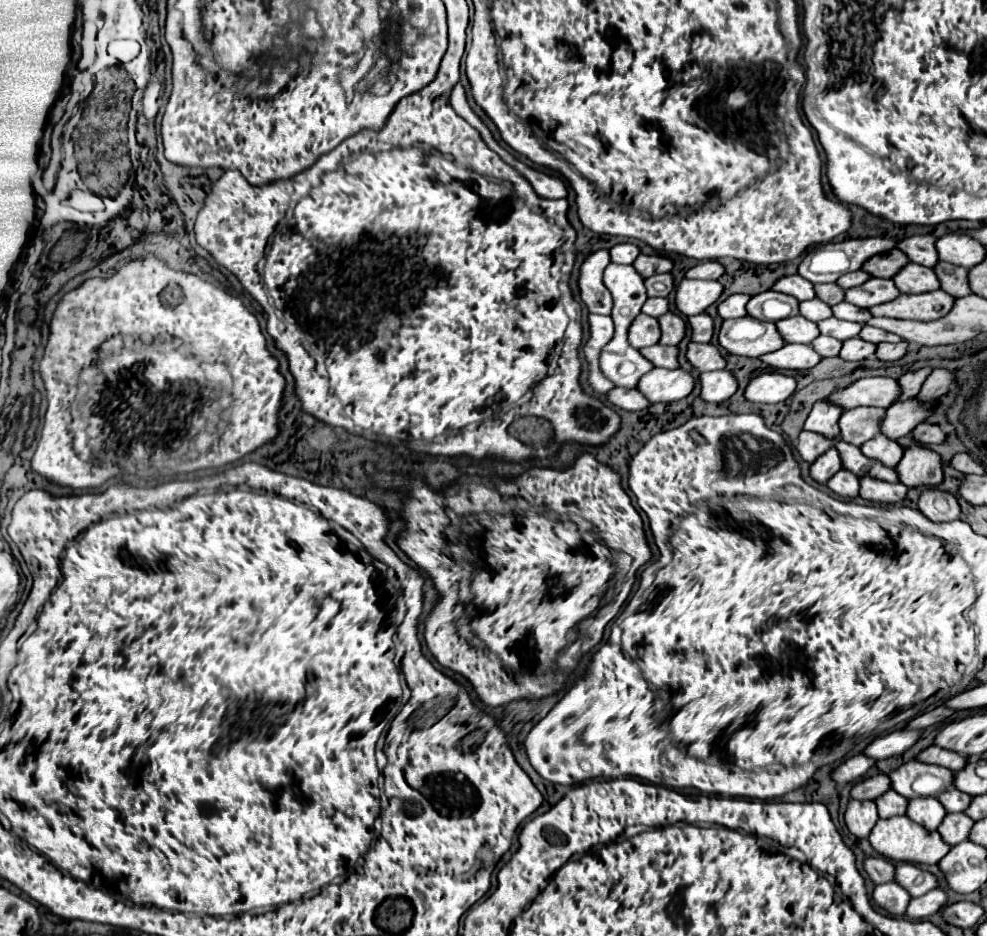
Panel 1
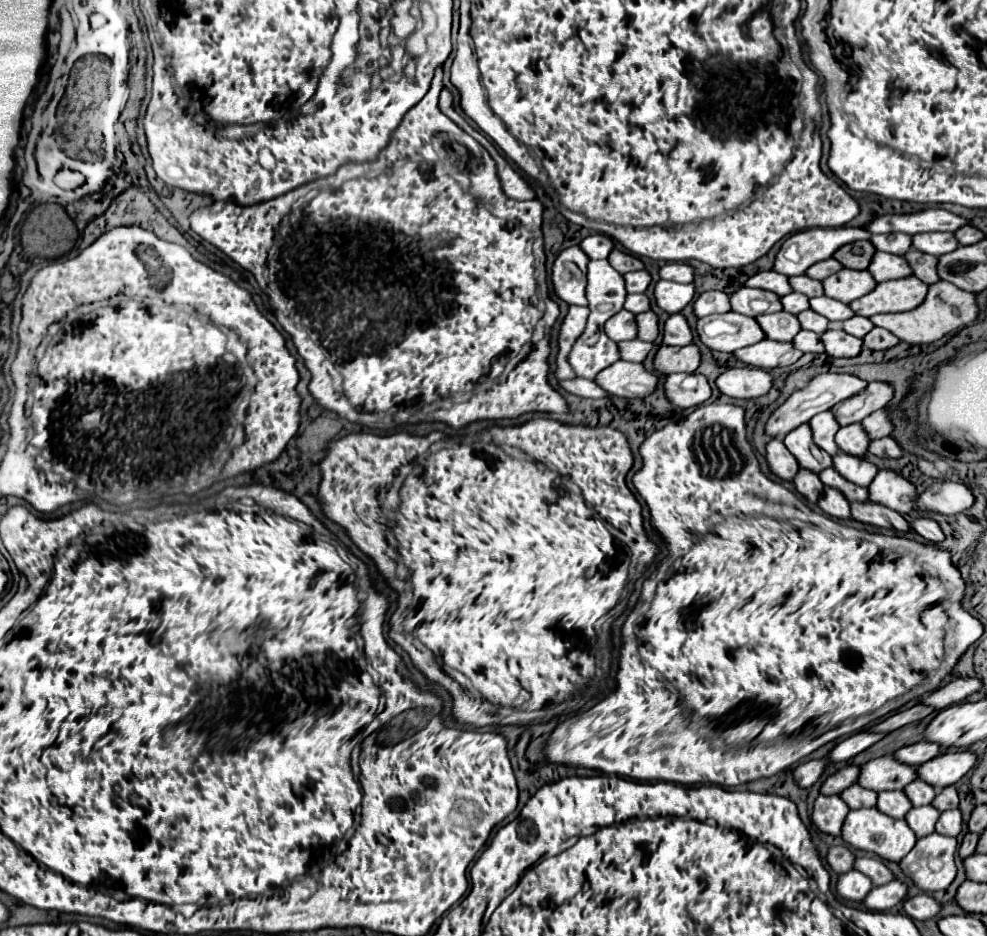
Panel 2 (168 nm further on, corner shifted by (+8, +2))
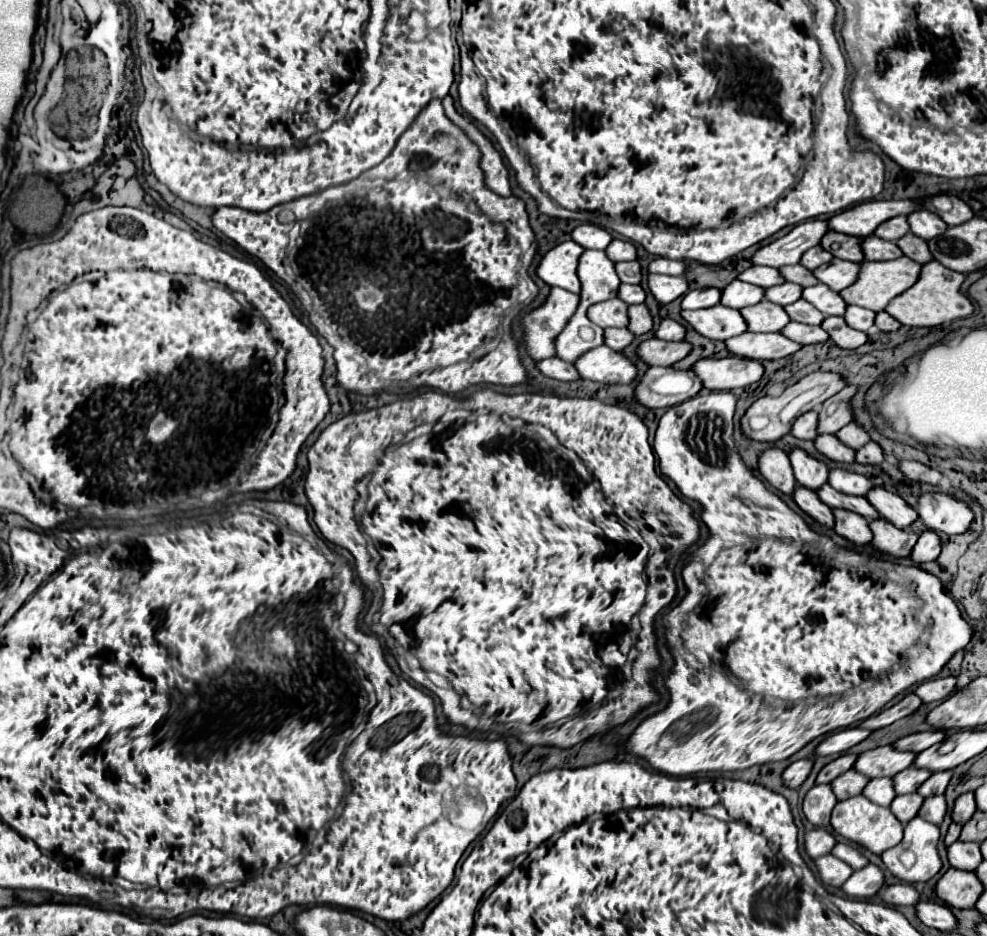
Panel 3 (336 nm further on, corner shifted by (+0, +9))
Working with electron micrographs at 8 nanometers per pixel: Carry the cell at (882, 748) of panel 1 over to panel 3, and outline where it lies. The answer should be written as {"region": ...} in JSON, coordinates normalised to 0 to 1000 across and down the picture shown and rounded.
{"region":[[[861,777],[861,779],[853,779],[841,787],[837,787],[829,800],[827,807],[851,807],[857,804],[859,800],[863,800],[865,796],[873,794],[877,787],[881,787],[879,779],[873,777]]]}

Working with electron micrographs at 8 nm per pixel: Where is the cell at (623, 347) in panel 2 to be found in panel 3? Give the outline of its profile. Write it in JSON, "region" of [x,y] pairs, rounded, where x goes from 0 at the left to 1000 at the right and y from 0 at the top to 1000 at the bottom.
{"region":[[[614,351],[614,369],[622,375],[632,375],[642,364],[642,358],[634,351]]]}

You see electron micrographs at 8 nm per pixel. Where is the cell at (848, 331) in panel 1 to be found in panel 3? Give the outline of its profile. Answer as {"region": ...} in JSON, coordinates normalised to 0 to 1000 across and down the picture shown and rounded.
{"region":[[[811,319],[809,324],[802,324],[802,326],[796,326],[794,328],[796,334],[800,337],[802,343],[809,343],[809,345],[819,345],[819,347],[831,347],[837,339],[825,328],[821,326],[817,319]]]}

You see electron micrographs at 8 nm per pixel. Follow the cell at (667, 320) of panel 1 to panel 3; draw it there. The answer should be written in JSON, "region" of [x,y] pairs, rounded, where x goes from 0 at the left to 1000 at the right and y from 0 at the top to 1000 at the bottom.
{"region":[[[650,324],[650,326],[638,326],[638,354],[642,358],[652,358],[661,351],[663,343],[659,337],[659,330]]]}

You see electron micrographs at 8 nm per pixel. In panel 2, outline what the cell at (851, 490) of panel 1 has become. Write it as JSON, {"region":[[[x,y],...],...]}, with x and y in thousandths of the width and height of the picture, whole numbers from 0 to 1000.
{"region":[[[835,521],[831,532],[829,532],[829,543],[845,553],[845,556],[861,556],[861,538],[857,536],[857,532],[845,524],[845,521]]]}

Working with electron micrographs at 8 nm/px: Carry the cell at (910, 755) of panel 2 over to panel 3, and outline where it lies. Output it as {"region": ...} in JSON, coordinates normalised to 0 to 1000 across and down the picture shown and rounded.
{"region":[[[936,781],[936,783],[926,783],[926,785],[918,785],[914,790],[910,790],[906,794],[906,798],[910,802],[924,802],[924,804],[932,804],[948,794],[954,794],[958,790],[958,785],[954,781]]]}

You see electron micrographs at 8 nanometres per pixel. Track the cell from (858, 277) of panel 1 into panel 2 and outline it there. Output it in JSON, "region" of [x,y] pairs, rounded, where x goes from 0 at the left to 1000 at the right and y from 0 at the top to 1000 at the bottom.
{"region":[[[839,276],[837,280],[827,280],[825,284],[821,284],[821,288],[817,288],[817,295],[825,297],[825,299],[835,299],[837,295],[849,291],[853,286],[853,282],[845,276]]]}

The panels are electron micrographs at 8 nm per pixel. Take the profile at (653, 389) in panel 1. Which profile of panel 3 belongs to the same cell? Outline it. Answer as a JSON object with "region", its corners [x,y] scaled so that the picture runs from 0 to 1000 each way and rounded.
{"region":[[[614,369],[604,371],[602,375],[596,375],[582,390],[590,401],[590,405],[606,407],[614,411],[638,411],[638,409],[644,409],[646,405],[644,390],[636,381],[632,381],[630,377]]]}

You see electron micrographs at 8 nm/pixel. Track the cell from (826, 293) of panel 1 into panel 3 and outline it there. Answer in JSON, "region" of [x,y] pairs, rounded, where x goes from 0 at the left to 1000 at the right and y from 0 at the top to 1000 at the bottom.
{"region":[[[800,283],[800,285],[792,285],[790,292],[796,296],[796,300],[809,302],[813,307],[821,307],[821,304],[829,304],[829,298],[825,298],[825,292],[819,290],[813,283]]]}

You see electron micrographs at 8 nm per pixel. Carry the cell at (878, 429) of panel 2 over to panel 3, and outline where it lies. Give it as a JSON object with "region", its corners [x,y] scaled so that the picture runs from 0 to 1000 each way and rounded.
{"region":[[[861,450],[857,456],[853,456],[849,463],[849,469],[853,469],[857,475],[865,478],[865,480],[871,480],[873,475],[877,475],[881,471],[881,465],[879,460],[875,458],[875,454],[871,454],[869,450]]]}

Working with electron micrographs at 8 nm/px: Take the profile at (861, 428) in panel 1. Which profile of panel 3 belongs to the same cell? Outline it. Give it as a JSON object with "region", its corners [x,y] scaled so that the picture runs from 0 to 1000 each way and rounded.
{"region":[[[819,439],[817,443],[811,443],[804,452],[802,465],[809,469],[825,471],[829,467],[829,439]]]}

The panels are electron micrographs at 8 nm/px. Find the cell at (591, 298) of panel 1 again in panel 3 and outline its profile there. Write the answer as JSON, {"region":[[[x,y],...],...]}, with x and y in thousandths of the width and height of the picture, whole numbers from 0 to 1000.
{"region":[[[573,257],[557,266],[551,277],[547,279],[543,292],[545,296],[559,304],[569,307],[580,313],[588,313],[588,298],[586,298],[586,277],[592,270],[592,264],[586,264],[582,257]]]}

